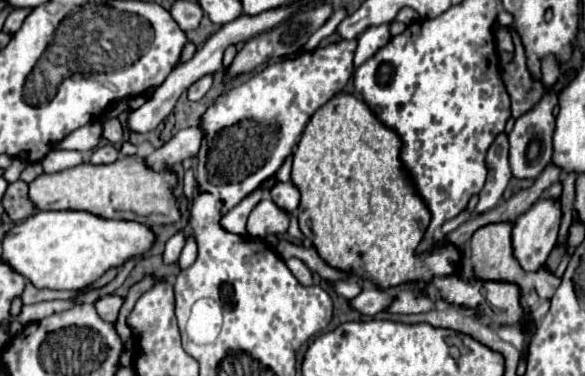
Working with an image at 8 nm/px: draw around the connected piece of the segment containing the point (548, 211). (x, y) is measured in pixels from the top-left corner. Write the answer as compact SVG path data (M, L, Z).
M541 197L539 201L533 203L533 207L529 211L525 211L523 215L519 215L515 219L513 249L515 249L515 257L517 257L519 265L525 271L537 271L545 263L547 255L551 253L551 249L557 243L559 225L561 225L561 199L551 199L551 197Z

